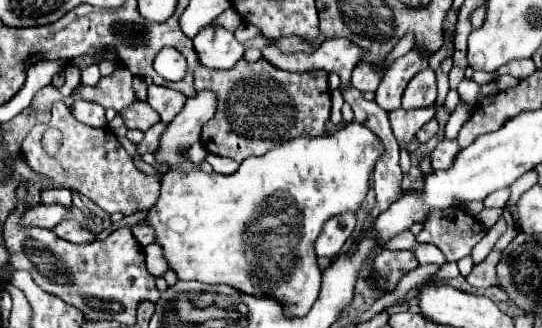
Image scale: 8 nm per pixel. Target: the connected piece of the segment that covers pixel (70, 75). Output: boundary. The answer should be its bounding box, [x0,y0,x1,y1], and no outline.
[59,64,81,97]

